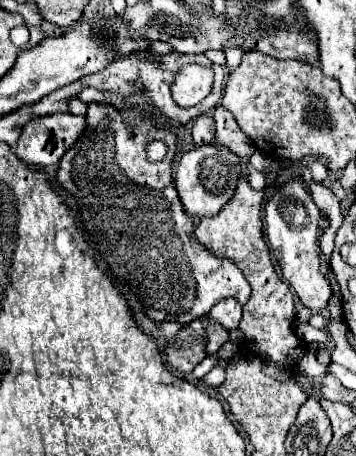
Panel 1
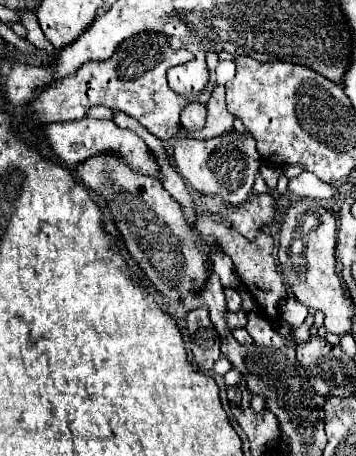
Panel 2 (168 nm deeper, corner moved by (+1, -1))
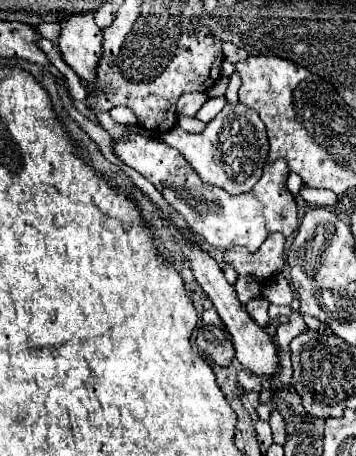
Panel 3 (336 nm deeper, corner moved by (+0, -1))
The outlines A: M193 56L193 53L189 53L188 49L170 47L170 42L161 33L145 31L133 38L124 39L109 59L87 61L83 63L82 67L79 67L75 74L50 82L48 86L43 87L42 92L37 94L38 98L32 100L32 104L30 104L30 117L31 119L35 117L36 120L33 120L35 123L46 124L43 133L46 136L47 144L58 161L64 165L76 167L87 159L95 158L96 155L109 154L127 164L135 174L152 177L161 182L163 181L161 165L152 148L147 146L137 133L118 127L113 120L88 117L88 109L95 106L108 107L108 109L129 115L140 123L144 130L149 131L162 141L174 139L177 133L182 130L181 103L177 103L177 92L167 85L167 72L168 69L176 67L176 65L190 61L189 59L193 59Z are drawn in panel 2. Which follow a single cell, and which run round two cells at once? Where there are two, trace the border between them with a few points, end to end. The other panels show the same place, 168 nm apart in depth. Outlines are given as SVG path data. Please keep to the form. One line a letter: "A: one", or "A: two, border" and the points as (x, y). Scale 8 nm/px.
A: two, border (86, 116), (74, 120), (53, 121), (46, 124)

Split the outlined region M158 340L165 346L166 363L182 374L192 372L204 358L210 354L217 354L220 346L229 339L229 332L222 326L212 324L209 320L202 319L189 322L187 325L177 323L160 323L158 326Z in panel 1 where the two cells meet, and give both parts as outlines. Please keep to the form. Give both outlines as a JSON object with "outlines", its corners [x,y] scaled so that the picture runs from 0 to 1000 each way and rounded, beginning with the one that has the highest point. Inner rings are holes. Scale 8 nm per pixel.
{"outlines":[[[[567,700],[525,713],[449,708],[441,717],[441,743],[463,759],[466,796],[478,807],[528,820],[581,783],[581,732]]],[[[587,702],[570,704],[570,715],[579,721],[581,752],[579,752],[579,779],[610,776],[618,759],[643,743],[643,728],[629,724],[624,715],[596,711]]]]}

